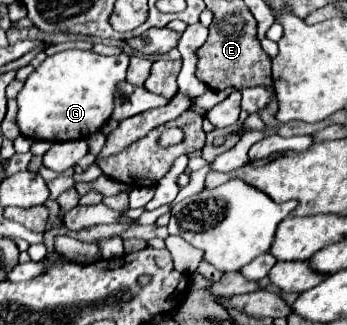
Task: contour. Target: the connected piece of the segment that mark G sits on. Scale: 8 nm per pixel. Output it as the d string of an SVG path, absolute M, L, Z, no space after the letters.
M64 50L48 56L18 94L18 126L26 138L66 142L98 132L114 112L118 84L126 78L128 54L100 56L92 50Z

